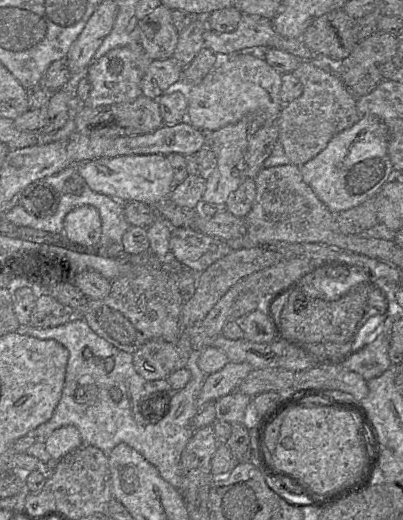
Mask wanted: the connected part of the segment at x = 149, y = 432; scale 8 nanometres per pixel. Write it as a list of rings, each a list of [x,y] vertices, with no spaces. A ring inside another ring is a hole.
[[[74,317],[63,325],[44,329],[21,325],[17,332],[41,340],[55,340],[69,351],[60,401],[52,417],[32,430],[28,436],[35,438],[36,441],[44,441],[56,429],[73,425],[79,430],[83,444],[94,446],[106,454],[109,454],[118,444],[126,443],[154,465],[165,481],[180,490],[181,454],[195,432],[192,419],[200,405],[199,395],[207,376],[198,366],[198,359],[202,351],[192,351],[186,365],[186,368],[191,372],[191,378],[183,389],[167,395],[156,394],[154,399],[149,402],[145,398],[147,380],[135,370],[132,354],[115,348],[105,339],[98,336],[82,317]],[[78,384],[84,385],[85,389],[76,390]]]

